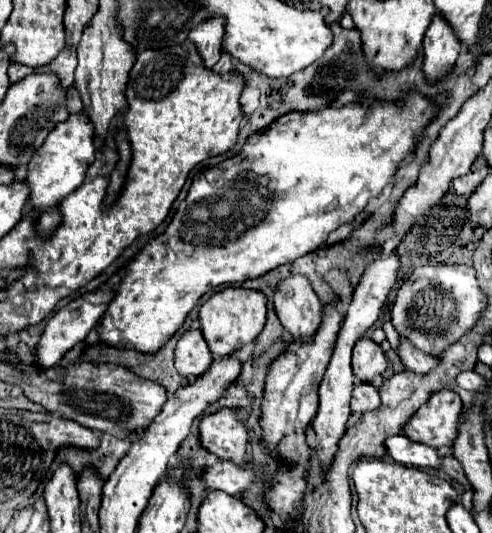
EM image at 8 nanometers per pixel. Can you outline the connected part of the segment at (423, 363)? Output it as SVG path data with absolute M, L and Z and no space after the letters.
M400 336L400 344L398 344L398 356L402 360L402 364L414 372L430 372L434 366L438 366L438 360L434 356L428 356L424 352L420 352L418 348L412 346L412 342L404 336Z

